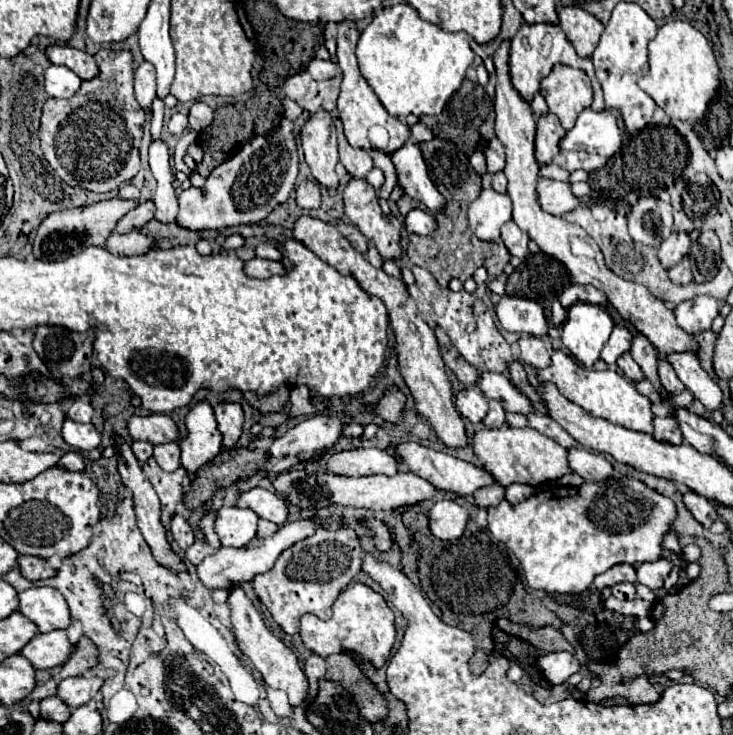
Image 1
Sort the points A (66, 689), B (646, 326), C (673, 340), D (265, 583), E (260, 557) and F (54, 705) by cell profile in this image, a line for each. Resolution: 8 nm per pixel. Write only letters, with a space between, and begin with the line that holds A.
A
B C
D
E
F

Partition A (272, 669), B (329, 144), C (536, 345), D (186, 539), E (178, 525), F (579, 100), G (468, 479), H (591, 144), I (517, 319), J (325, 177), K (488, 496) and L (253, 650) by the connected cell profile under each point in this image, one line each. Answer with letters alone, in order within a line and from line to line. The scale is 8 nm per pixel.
A L
B J
C
D E
F
G
H
I
K

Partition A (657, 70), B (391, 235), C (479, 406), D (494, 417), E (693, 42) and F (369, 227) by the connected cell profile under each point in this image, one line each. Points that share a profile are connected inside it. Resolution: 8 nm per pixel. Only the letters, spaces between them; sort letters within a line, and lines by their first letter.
A E
B F
C
D

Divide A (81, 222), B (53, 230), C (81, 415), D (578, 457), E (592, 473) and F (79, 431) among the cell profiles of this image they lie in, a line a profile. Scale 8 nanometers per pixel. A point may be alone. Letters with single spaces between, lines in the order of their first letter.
A B
C
D E
F

